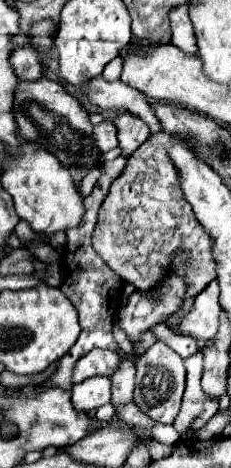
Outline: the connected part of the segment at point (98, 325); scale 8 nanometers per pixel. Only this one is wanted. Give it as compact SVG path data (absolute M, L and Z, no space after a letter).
M119 155L115 161L105 161L103 163L103 175L99 177L93 193L89 197L85 197L85 207L87 207L87 215L83 217L83 225L79 225L79 229L69 229L67 231L67 259L73 259L73 267L71 267L71 275L67 275L65 283L61 285L61 291L67 295L67 299L75 305L77 313L79 313L79 325L81 325L81 335L77 339L77 343L69 349L69 353L59 361L59 369L43 383L43 389L53 387L53 389L63 389L63 391L71 391L73 381L73 367L75 363L89 353L91 349L113 349L119 351L119 345L113 339L113 317L115 317L115 307L117 307L117 295L121 289L121 279L119 275L113 273L113 269L107 267L107 263L101 261L101 257L95 253L93 245L91 245L91 235L97 223L97 213L99 207L103 203L103 199L109 193L109 185L121 175L123 167L127 165L127 157Z

